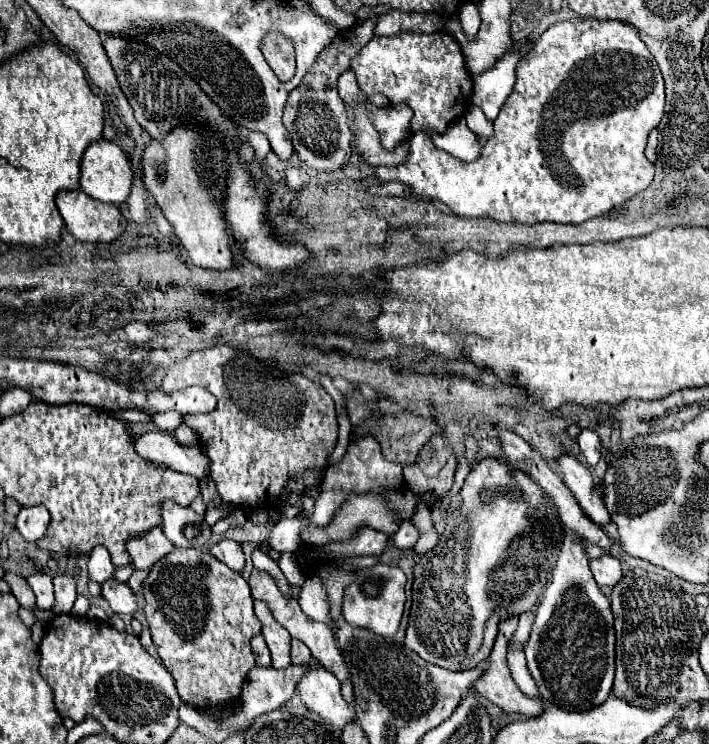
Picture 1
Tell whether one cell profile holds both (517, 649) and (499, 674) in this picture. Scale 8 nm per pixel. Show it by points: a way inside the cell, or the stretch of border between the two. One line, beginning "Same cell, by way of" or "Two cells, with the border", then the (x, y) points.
Two cells, with the border (511, 640), (507, 644), (507, 660), (511, 676), (515, 684), (527, 696), (530, 696), (530, 699), (537, 699), (539, 696)

